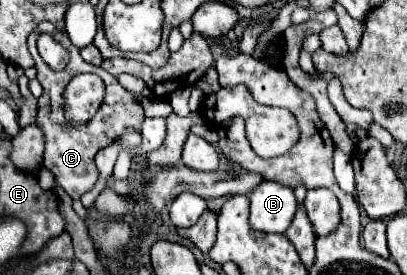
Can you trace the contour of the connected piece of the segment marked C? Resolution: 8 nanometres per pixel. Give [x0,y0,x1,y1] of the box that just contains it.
[28,22,144,200]

